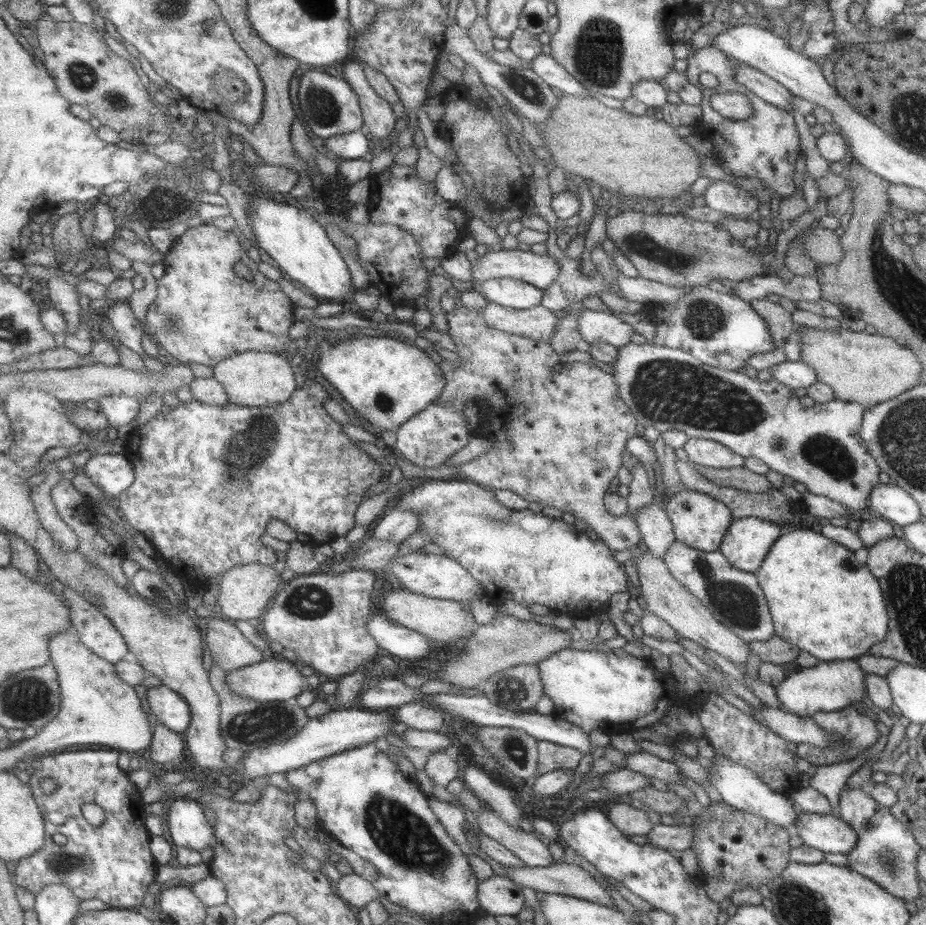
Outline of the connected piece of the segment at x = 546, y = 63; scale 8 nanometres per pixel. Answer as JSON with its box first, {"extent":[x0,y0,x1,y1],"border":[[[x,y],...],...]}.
{"extent":[531,54,589,97],"border":[[[538,54],[531,61],[531,68],[542,76],[551,86],[559,89],[563,94],[580,97],[589,96],[584,88],[564,66],[552,55]]]}

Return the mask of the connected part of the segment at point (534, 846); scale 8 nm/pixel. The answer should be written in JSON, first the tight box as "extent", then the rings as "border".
{"extent":[472,803,553,867],"border":[[[487,803],[486,810],[475,818],[477,820],[472,821],[472,826],[476,830],[481,830],[487,836],[498,840],[525,864],[531,867],[546,867],[553,864],[553,854],[549,852],[546,840],[535,832],[525,832],[510,825],[501,815],[488,807]]]}

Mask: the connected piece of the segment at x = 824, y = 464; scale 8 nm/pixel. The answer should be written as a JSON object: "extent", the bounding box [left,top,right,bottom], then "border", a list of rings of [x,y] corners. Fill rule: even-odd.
{"extent":[610,342,880,511],"border":[[[629,342],[625,346],[619,347],[617,352],[617,358],[610,364],[613,369],[612,377],[616,381],[616,388],[619,388],[620,399],[623,400],[635,414],[637,424],[641,424],[644,428],[652,426],[660,433],[663,431],[677,430],[684,432],[686,436],[691,439],[706,439],[713,441],[713,443],[721,444],[731,452],[743,458],[756,457],[761,460],[761,462],[764,462],[773,472],[777,472],[777,474],[781,474],[783,477],[791,478],[793,481],[803,484],[811,494],[819,494],[825,496],[825,498],[829,498],[829,500],[839,502],[839,504],[845,506],[849,511],[861,510],[861,508],[866,507],[869,491],[873,486],[879,483],[877,475],[880,470],[876,465],[875,459],[867,452],[865,444],[859,437],[862,414],[865,412],[865,408],[860,404],[847,400],[833,399],[824,403],[814,402],[813,405],[808,408],[801,407],[798,398],[791,395],[789,392],[791,388],[785,386],[783,383],[779,384],[773,379],[765,383],[759,381],[756,377],[751,378],[745,374],[739,373],[739,370],[732,371],[709,366],[695,359],[688,352],[677,348],[660,347],[655,344],[647,343],[637,345]]]}

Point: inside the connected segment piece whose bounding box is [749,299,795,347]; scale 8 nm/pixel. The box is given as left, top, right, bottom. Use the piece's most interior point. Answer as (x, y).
(780, 324)

